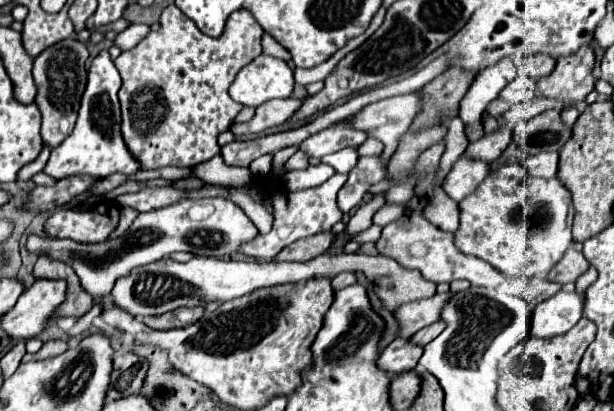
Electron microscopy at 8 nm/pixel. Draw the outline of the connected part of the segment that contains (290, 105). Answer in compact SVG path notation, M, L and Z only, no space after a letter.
M295 98L267 100L265 104L261 104L261 106L257 108L253 120L231 126L231 132L233 132L237 138L243 138L243 136L247 136L247 134L257 134L257 132L261 132L261 130L265 130L265 128L283 124L283 122L291 116L291 112L297 110L297 106L299 106L299 100L295 100Z

